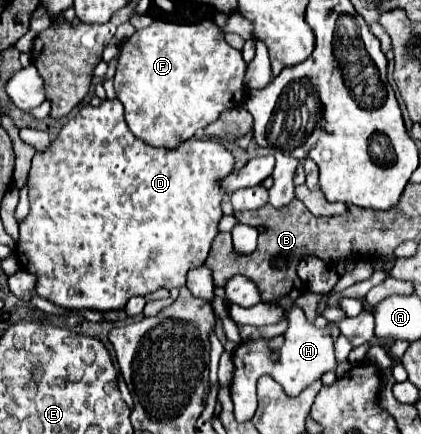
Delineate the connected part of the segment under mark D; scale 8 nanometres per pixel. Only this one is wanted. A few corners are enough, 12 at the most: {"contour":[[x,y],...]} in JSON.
{"contour":[[118,99],[32,159],[16,257],[68,309],[184,287],[232,153]]}

